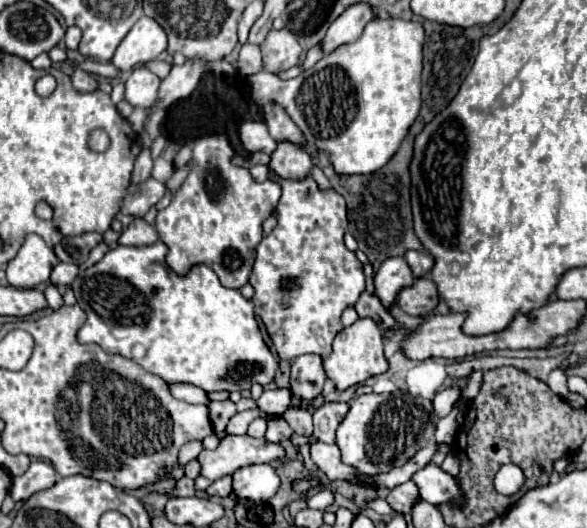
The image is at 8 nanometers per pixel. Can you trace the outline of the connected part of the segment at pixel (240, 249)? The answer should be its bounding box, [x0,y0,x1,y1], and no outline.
[156,135,280,289]

